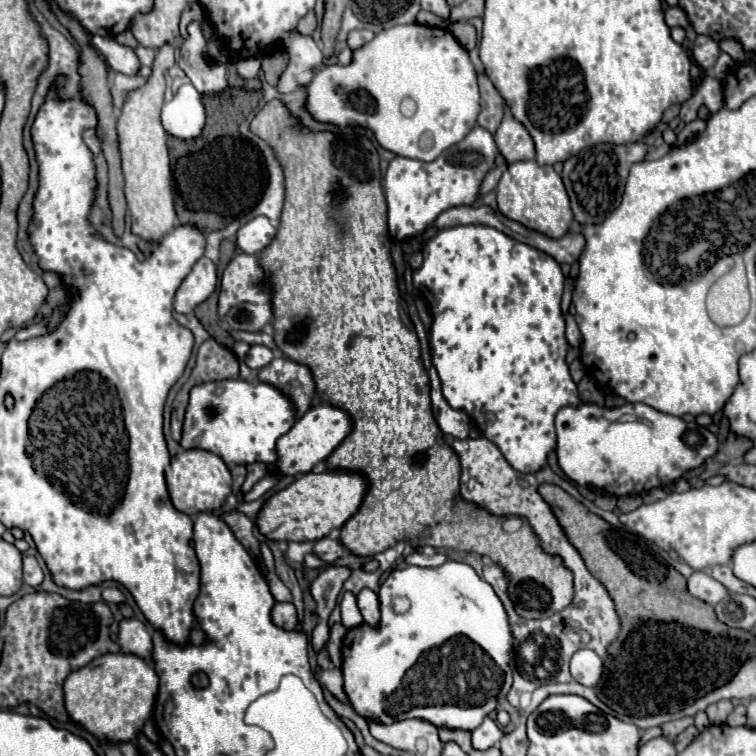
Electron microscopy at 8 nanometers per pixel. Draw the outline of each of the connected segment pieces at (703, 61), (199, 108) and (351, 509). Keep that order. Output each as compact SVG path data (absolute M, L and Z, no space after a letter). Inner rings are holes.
M698 36L692 46L692 56L702 70L710 70L720 56L718 42L714 42L710 36Z
M184 84L170 102L162 106L162 126L168 134L190 140L198 136L198 126L204 126L206 110L202 96ZM186 130L186 132L184 132Z
M328 470L322 474L302 474L284 490L272 494L256 516L260 534L274 542L314 542L328 536L358 510L366 492L366 478L348 470Z

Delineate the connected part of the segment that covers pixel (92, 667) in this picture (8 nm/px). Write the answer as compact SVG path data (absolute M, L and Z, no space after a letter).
M104 654L72 672L64 682L68 718L98 738L100 744L134 742L152 714L159 678L154 668L134 654Z

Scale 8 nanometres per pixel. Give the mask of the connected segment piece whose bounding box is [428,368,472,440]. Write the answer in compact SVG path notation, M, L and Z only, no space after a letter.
M434 368L428 370L428 376L430 376L432 412L434 412L434 418L436 418L438 426L440 426L440 430L444 434L460 438L460 440L468 438L468 432L472 428L472 420L468 420L468 416L464 416L464 412L456 412L454 408L448 406L448 402L442 396L442 390L440 390L440 378L438 378Z

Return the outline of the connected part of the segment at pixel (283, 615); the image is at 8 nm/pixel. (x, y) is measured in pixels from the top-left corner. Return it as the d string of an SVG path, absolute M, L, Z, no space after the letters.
M278 602L272 610L272 622L278 626L278 628L284 628L284 630L294 630L296 624L298 624L298 618L296 618L296 608L292 602Z

